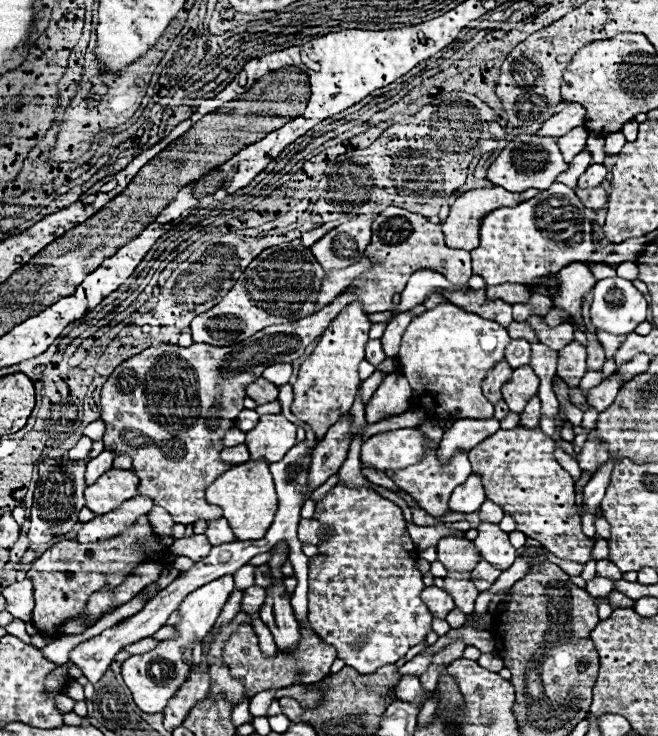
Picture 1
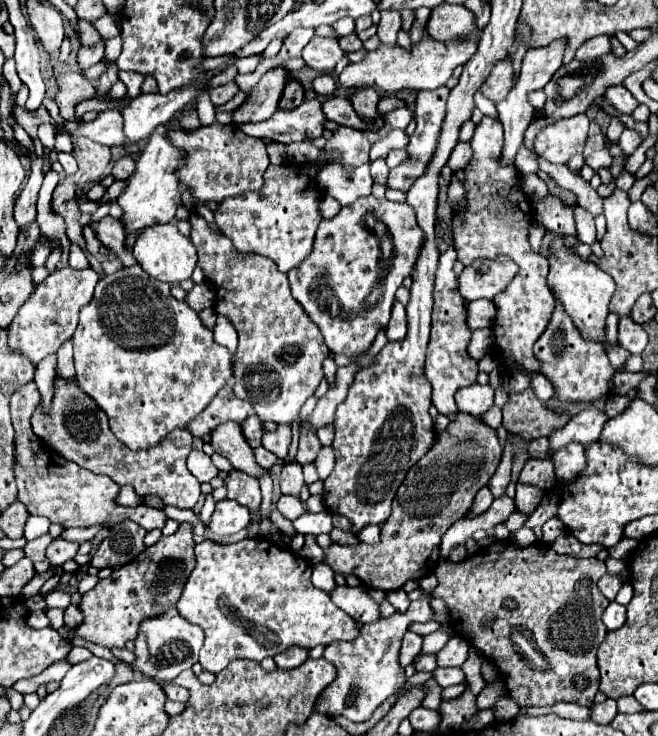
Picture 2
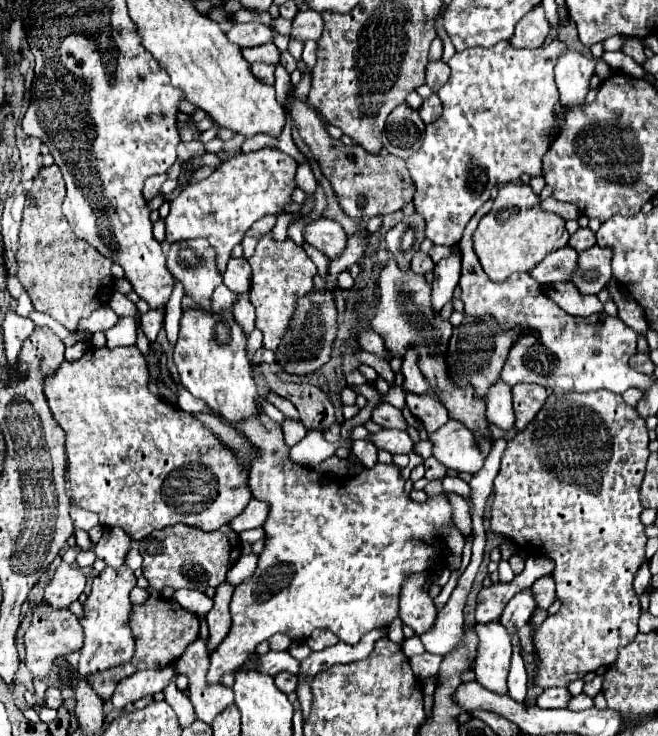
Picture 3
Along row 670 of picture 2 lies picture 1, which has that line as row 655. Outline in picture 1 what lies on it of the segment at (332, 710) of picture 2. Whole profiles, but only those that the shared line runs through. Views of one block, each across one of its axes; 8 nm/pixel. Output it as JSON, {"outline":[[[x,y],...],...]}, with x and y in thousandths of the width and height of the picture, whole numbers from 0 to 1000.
{"outline":[[[514,655],[502,668],[492,671],[489,679],[480,682],[480,693],[477,693],[477,707],[489,709],[489,726],[502,720],[502,726],[495,728],[495,736],[489,736],[489,742],[483,742],[483,753],[471,758],[468,766],[468,788],[471,788],[471,799],[468,799],[468,842],[471,851],[477,853],[477,859],[502,878],[511,880],[514,894],[526,899],[526,905],[544,910],[547,916],[565,916],[571,908],[587,905],[587,902],[602,902],[626,878],[635,878],[647,870],[650,859],[657,859],[653,851],[653,840],[657,834],[650,832],[647,821],[638,815],[638,804],[644,802],[644,791],[641,791],[641,777],[632,772],[635,764],[635,747],[617,720],[617,707],[614,707],[614,696],[605,685],[599,685],[590,677],[581,677],[578,671],[559,666],[559,663],[532,663],[523,655]]]}

